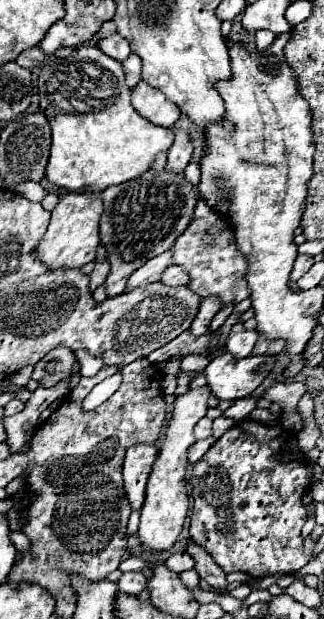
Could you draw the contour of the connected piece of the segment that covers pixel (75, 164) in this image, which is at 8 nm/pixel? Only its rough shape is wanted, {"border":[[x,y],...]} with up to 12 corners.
{"border":[[93,44],[39,72],[47,180],[103,192],[167,152]]}

